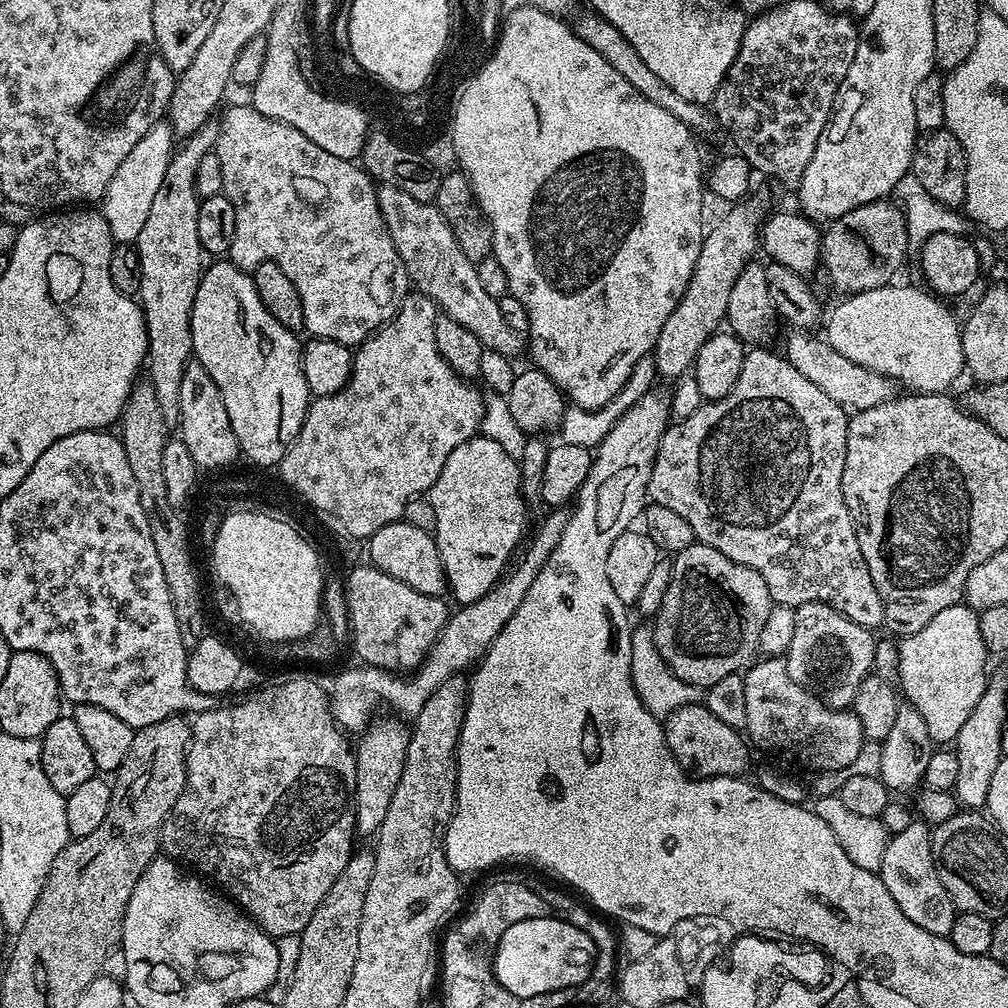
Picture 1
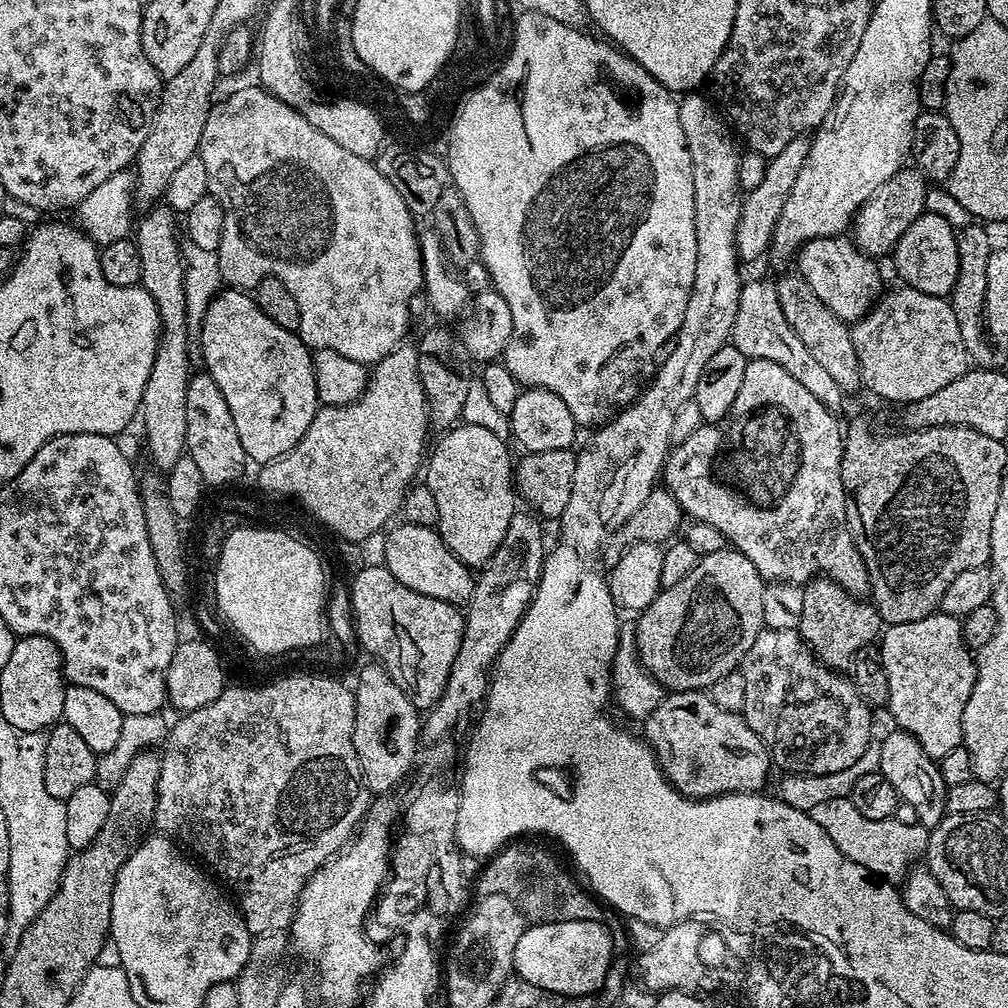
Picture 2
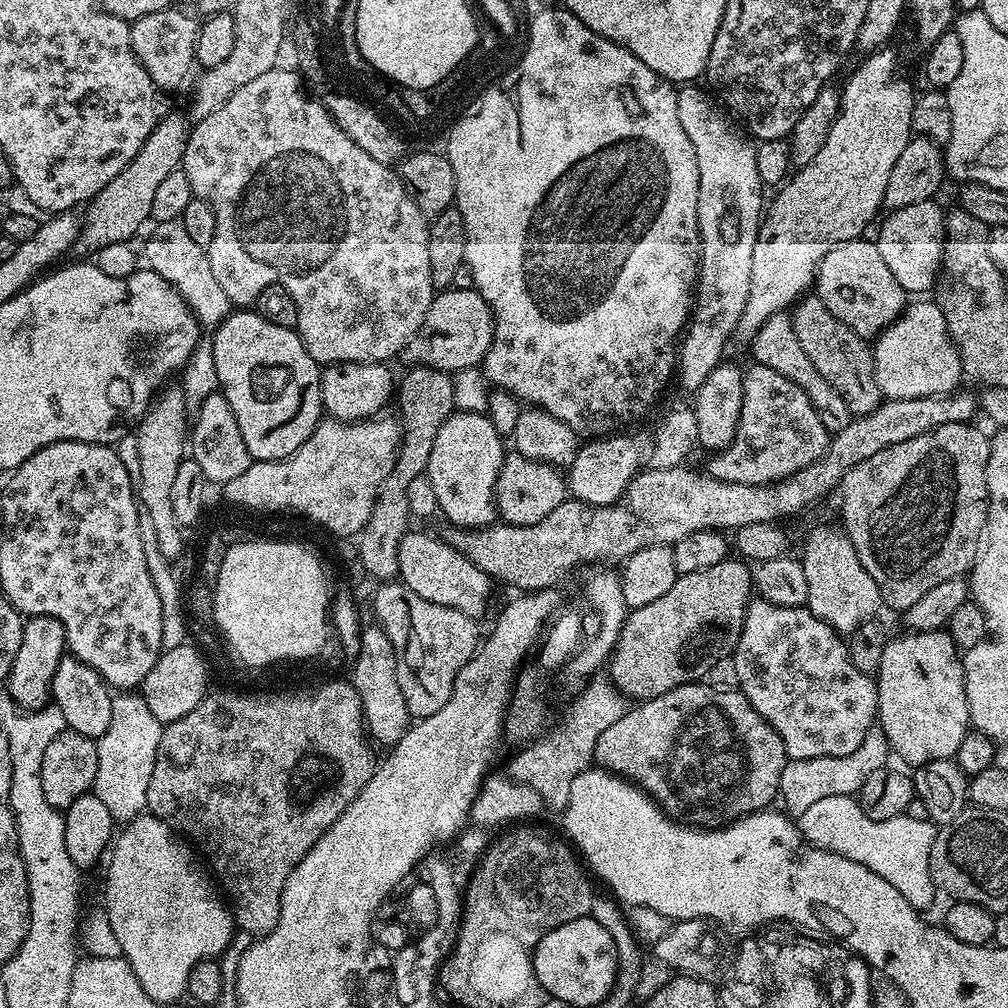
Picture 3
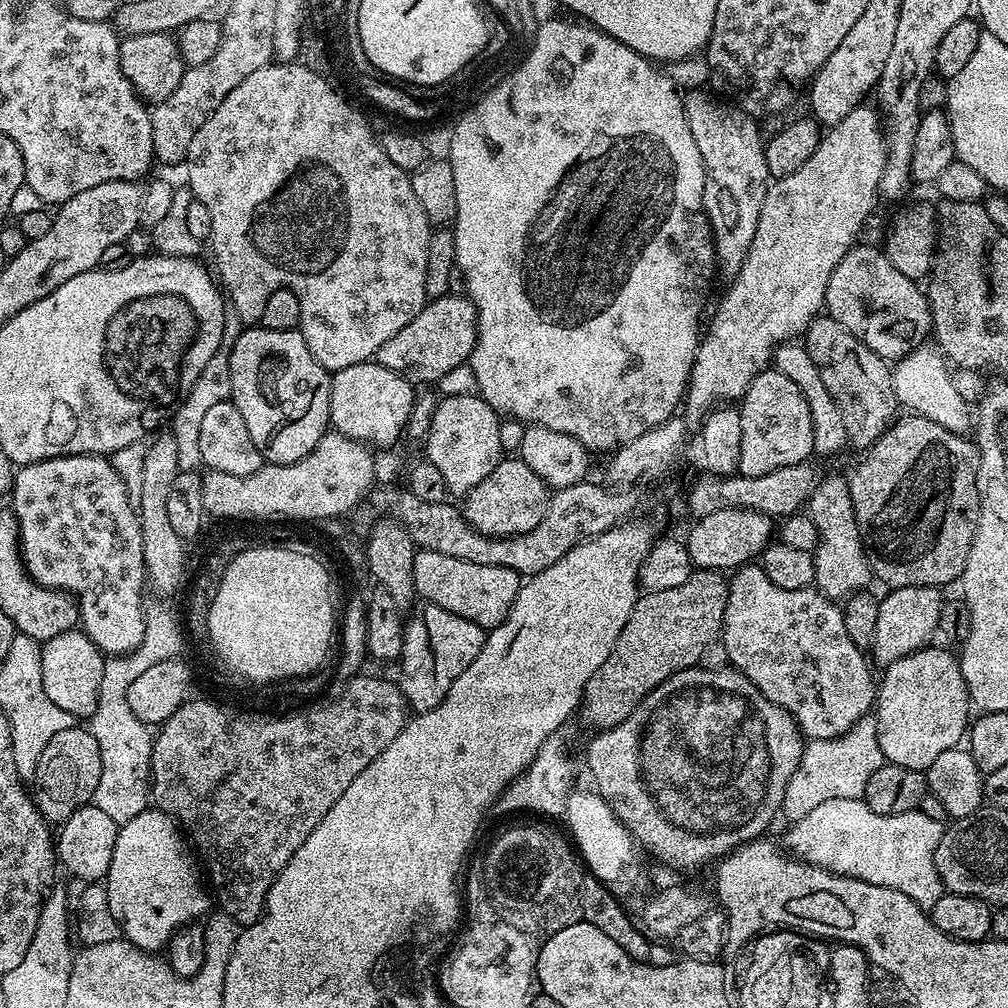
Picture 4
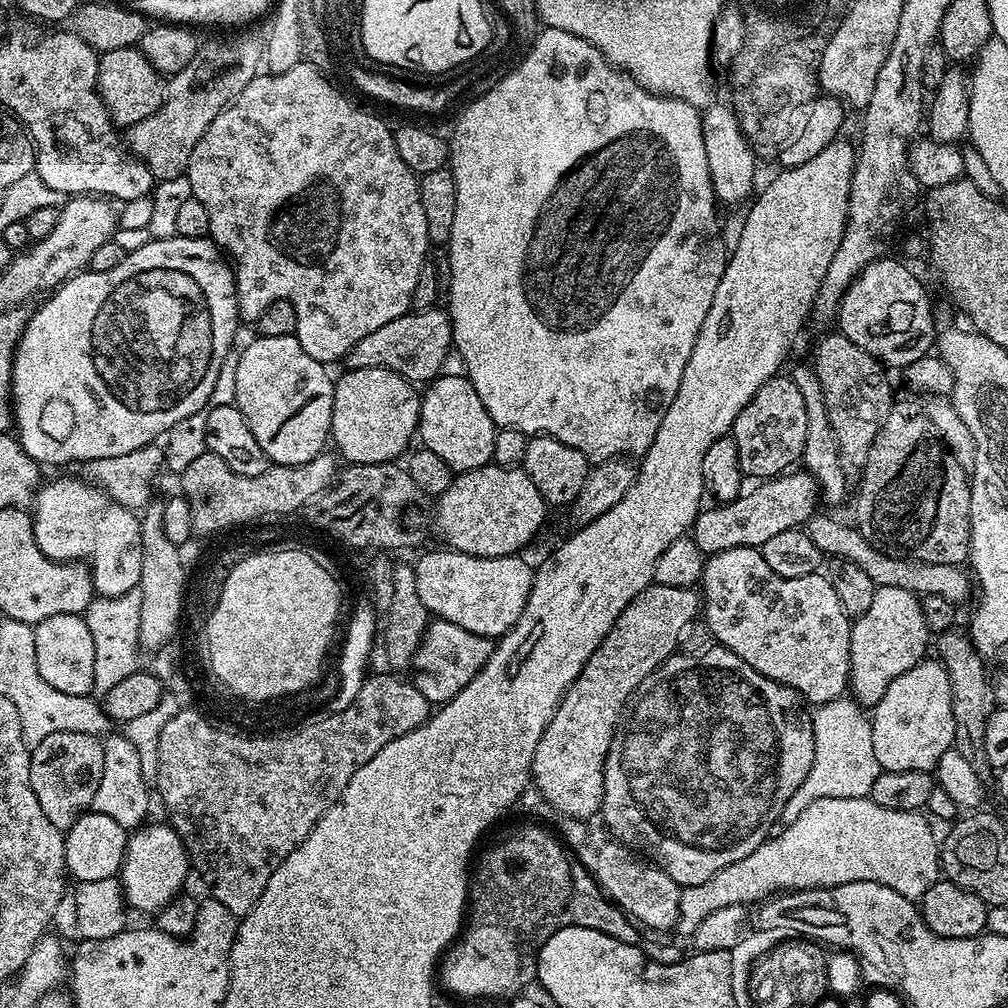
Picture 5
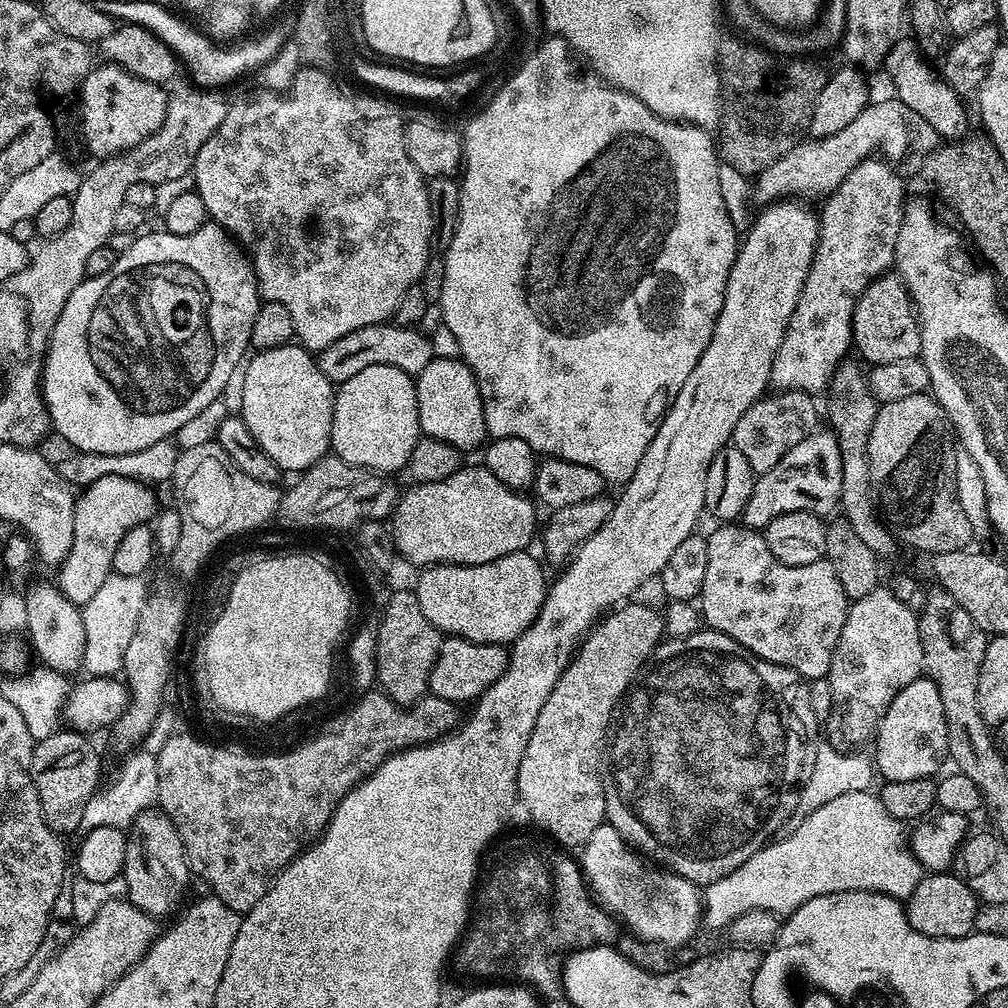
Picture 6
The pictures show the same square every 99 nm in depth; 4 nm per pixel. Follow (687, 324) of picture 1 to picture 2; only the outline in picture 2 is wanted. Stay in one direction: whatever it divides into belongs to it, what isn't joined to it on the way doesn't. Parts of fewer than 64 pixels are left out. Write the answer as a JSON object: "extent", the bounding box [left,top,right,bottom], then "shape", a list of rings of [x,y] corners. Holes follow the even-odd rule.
{"extent":[736,135,812,261],"shape":[[[807,135],[795,136],[781,153],[768,160],[762,183],[743,197],[736,231],[736,255],[741,261],[756,260],[763,252],[769,251],[774,226],[778,226],[778,218],[782,218],[782,206],[786,206],[790,190],[794,190],[794,182],[806,163],[806,154],[810,154],[811,145],[812,141]]]}

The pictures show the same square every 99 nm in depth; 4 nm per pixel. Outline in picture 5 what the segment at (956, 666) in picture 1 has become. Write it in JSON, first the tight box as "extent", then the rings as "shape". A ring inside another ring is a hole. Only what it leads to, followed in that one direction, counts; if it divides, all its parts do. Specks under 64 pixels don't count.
{"extent":[870,658,954,772],"shape":[[[925,658],[920,663],[906,670],[906,674],[898,674],[890,686],[886,686],[886,694],[874,705],[870,712],[873,730],[874,755],[886,772],[898,770],[922,770],[932,772],[937,762],[954,744],[954,706],[952,705],[952,687],[944,665],[936,658]]]}

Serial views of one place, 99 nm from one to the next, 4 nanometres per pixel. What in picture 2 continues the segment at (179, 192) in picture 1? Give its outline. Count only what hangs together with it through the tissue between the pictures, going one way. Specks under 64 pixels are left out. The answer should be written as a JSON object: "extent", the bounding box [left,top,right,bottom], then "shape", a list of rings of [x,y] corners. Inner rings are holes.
{"extent":[134,206,190,474],"shape":[[[152,206],[147,209],[144,217],[139,217],[138,227],[134,232],[134,239],[138,246],[138,254],[142,254],[142,278],[140,284],[148,291],[150,298],[158,306],[160,315],[160,342],[154,354],[154,366],[150,366],[150,378],[146,378],[146,390],[142,394],[139,419],[144,419],[142,440],[146,445],[146,456],[152,459],[151,467],[167,474],[186,454],[186,386],[190,379],[188,372],[188,345],[190,339],[187,328],[186,296],[183,294],[184,260],[181,256],[182,240],[178,235],[178,216],[167,206]]]}

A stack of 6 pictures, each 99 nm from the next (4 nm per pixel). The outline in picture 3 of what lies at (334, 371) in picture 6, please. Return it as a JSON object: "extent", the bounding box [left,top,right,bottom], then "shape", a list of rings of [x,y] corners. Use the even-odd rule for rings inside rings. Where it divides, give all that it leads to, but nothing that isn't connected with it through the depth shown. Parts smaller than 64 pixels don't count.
{"extent":[402,287,496,374],"shape":[[[451,287],[437,291],[432,297],[432,305],[424,319],[424,325],[417,330],[414,338],[410,338],[410,342],[403,350],[402,360],[405,360],[405,365],[408,366],[437,368],[449,374],[483,365],[486,354],[492,345],[495,325],[496,323],[486,298],[482,298],[482,294],[476,291],[475,288],[458,290]]]}

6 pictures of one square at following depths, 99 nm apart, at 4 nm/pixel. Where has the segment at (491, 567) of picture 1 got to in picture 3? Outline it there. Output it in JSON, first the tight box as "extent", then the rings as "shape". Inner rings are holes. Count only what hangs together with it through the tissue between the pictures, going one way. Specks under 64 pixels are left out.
{"extent":[426,411,506,528],"shape":[[[453,411],[446,422],[442,422],[442,430],[438,430],[438,438],[434,438],[434,446],[430,449],[430,462],[426,475],[430,478],[430,486],[434,486],[434,495],[438,497],[438,506],[442,516],[448,519],[449,525],[458,528],[487,528],[497,519],[496,479],[506,455],[505,441],[494,430],[490,418],[483,412]]]}

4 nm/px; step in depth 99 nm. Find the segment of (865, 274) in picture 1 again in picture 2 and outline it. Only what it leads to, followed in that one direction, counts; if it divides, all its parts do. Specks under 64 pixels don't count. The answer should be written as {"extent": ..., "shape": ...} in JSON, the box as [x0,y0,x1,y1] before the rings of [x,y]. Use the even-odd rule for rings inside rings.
{"extent":[850,166,930,258],"shape":[[[905,166],[895,172],[856,212],[850,225],[850,236],[861,252],[873,258],[887,257],[896,246],[896,239],[904,233],[904,228],[914,222],[926,210],[924,199],[930,187],[919,168]]]}

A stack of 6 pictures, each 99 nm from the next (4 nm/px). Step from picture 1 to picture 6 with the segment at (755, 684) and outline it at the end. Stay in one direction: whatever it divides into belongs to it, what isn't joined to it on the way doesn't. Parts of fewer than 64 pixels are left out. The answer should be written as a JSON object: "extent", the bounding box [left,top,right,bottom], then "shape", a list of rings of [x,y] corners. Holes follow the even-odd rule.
{"extent":[698,522,848,682],"shape":[[[724,522],[707,533],[706,579],[698,597],[703,620],[713,632],[721,632],[771,664],[786,666],[811,682],[827,677],[832,665],[832,651],[838,646],[842,626],[848,617],[848,595],[834,574],[834,566],[825,558],[806,566],[786,566],[770,554],[763,535],[736,522]]]}

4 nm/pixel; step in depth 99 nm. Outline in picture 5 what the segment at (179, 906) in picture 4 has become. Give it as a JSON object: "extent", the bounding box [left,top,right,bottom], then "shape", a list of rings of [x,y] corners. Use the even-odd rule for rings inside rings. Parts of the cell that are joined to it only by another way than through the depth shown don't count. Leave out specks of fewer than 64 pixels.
{"extent":[119,822,190,914],"shape":[[[167,822],[145,823],[128,837],[128,849],[124,855],[124,865],[120,867],[119,881],[123,888],[124,903],[129,909],[155,914],[161,912],[171,900],[181,895],[184,883],[190,873],[188,851],[180,841],[180,836]]]}

